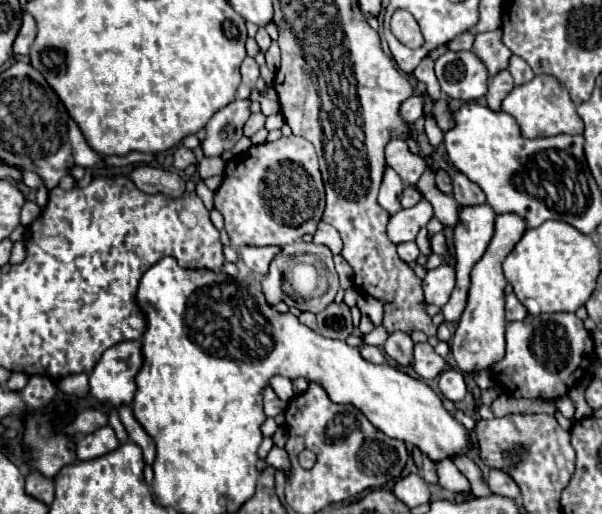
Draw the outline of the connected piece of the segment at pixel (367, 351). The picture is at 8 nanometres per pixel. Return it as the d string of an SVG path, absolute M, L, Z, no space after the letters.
M365 345L361 349L361 355L371 361L371 363L385 363L385 353L379 349L379 347L373 347L373 345Z

